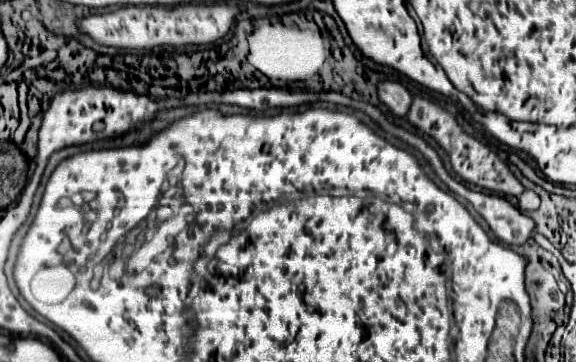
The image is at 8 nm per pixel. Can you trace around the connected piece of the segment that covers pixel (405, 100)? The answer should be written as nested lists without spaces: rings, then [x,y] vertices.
[[[382,82],[378,86],[378,96],[396,118],[406,118],[410,104],[412,104],[412,96],[408,94],[408,90],[402,84]]]

